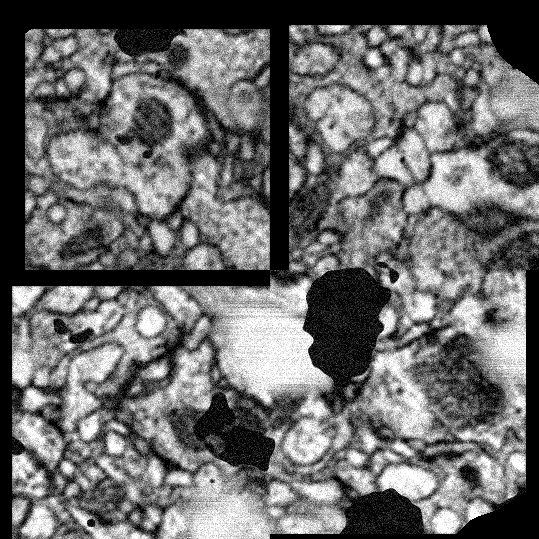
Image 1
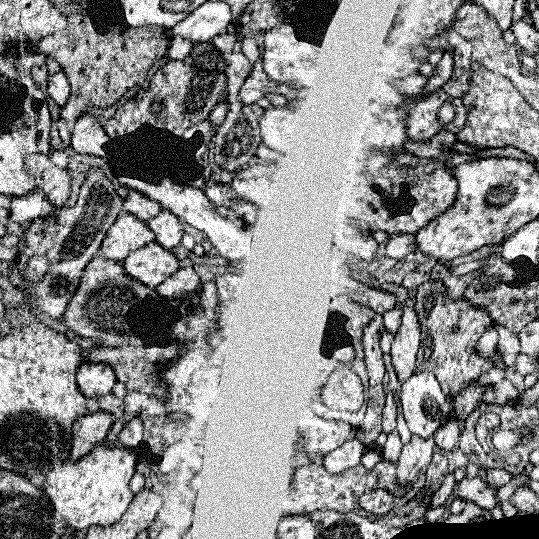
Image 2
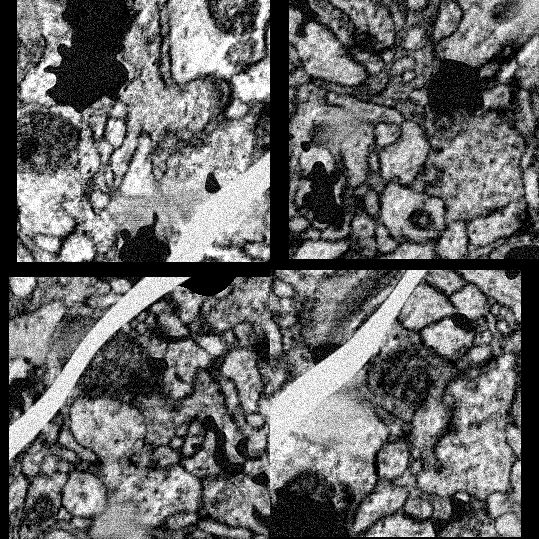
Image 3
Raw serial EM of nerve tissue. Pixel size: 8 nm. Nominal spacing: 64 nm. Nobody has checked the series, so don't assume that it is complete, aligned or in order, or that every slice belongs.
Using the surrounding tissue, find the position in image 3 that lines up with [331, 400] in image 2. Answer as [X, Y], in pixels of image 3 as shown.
[295, 201]

